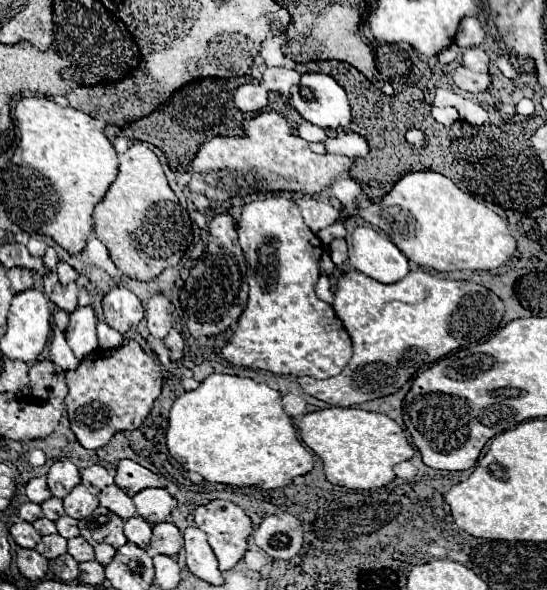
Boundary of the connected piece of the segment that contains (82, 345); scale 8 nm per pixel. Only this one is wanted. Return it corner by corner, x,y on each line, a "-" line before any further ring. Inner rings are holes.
91,306
85,308
75,308
71,314
69,326
65,328
65,340
71,346
73,354
83,360
87,354
91,354
91,350
99,348
99,342
95,338
95,312

